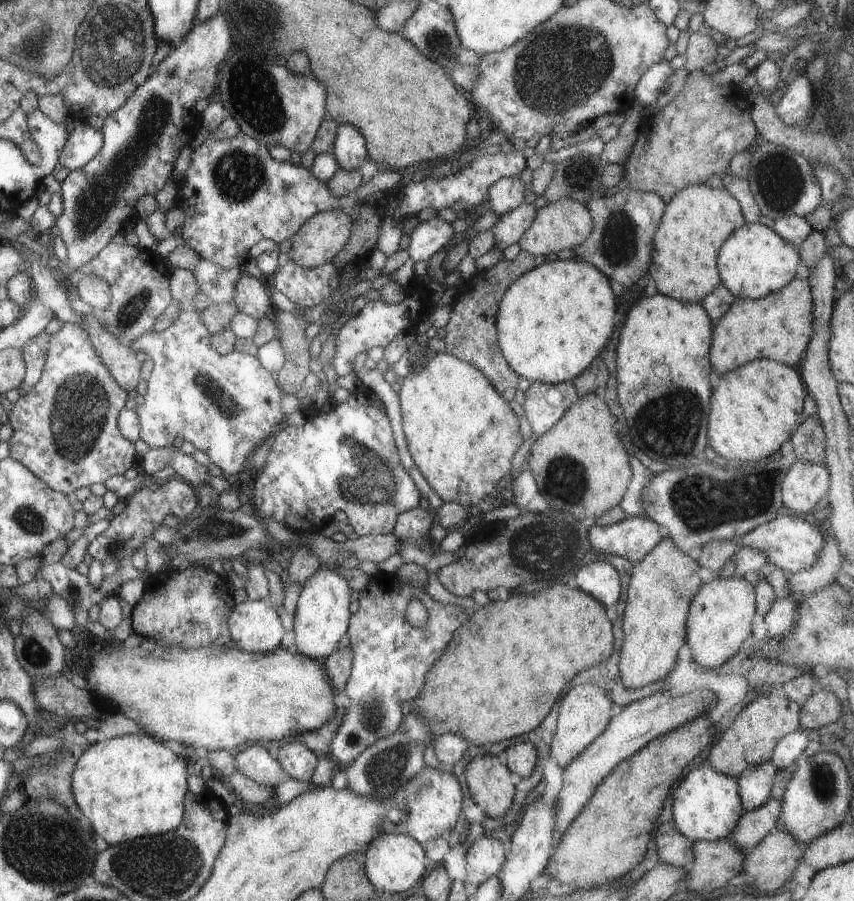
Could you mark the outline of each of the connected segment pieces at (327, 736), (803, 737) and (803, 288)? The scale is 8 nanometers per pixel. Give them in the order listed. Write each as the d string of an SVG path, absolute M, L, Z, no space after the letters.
M337 707L335 712L319 728L303 731L301 734L295 735L293 739L312 750L317 759L324 757L328 754L329 743L333 738L333 733L341 722L343 709L343 707Z
M801 728L786 734L776 742L768 761L776 769L788 767L790 764L797 764L807 741L807 732Z
M799 273L783 288L751 300L734 297L731 306L712 325L708 361L719 376L755 359L771 359L797 368L811 336L810 286Z

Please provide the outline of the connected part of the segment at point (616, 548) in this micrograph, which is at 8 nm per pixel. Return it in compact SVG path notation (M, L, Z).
M643 516L626 517L612 525L592 525L586 536L595 552L636 563L667 534L665 528Z

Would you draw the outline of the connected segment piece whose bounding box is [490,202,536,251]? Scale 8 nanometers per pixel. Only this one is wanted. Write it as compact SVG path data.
M521 203L517 208L502 214L492 225L494 246L500 251L518 241L525 229L533 222L536 212L531 203Z

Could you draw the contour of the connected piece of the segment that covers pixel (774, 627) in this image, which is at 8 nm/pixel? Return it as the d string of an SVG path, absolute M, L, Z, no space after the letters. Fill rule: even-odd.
M787 594L779 599L775 598L760 624L760 628L765 632L765 636L781 638L792 625L797 607L798 602L791 594Z

